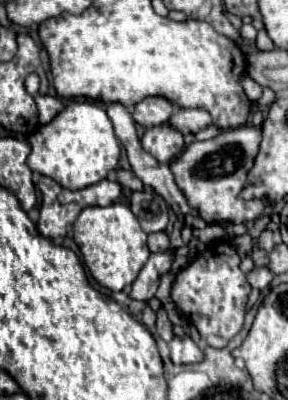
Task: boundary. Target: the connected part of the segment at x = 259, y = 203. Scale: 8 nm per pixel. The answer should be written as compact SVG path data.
M256 127L228 129L214 139L194 141L178 157L178 161L170 163L170 169L176 177L176 185L184 193L188 205L196 209L206 223L250 223L266 211L266 199L240 199L240 191L246 187L246 175L252 169L254 159L258 155L260 141L262 131Z

